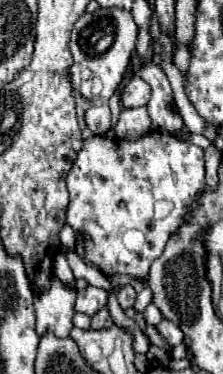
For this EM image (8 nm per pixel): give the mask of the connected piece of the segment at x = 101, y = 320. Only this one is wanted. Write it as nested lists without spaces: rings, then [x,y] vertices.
[[[102,307],[96,315],[92,315],[92,325],[90,325],[92,329],[108,329],[112,325],[114,325],[114,321],[108,313],[108,307]]]

